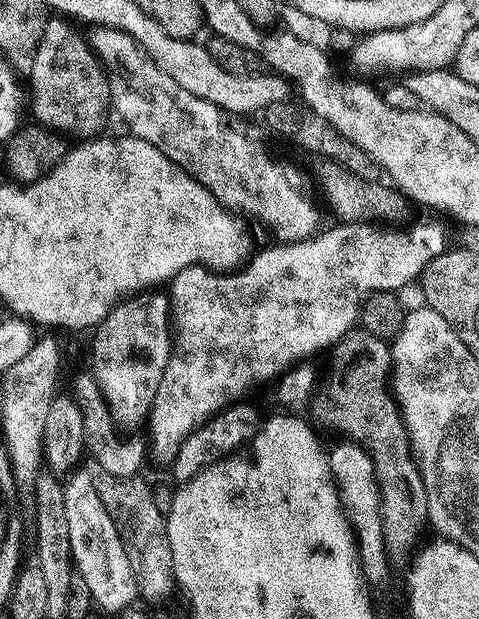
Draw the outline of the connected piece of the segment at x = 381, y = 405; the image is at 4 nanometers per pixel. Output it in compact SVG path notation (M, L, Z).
M360 326L353 327L347 334L341 336L335 348L336 361L332 364L332 373L325 380L323 377L322 386L317 387L312 394L310 409L312 408L313 417L311 416L311 419L321 420L332 428L341 428L347 439L360 444L368 451L376 471L376 481L380 487L380 509L386 538L386 554L389 561L396 562L396 560L404 559L407 561L417 547L416 539L420 536L420 526L425 525L428 517L428 499L424 483L420 479L408 480L408 460L410 464L408 433L404 431L399 407L390 395L392 351L383 339L365 332Z

